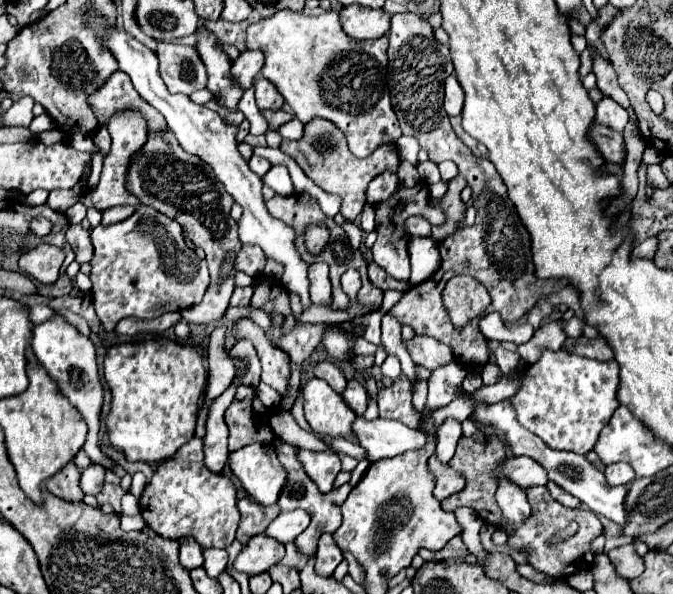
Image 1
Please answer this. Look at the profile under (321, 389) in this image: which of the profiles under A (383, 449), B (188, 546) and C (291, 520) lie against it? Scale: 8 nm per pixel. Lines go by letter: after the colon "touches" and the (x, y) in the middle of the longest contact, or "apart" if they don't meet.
A: touches (350, 428)
B: apart
C: apart

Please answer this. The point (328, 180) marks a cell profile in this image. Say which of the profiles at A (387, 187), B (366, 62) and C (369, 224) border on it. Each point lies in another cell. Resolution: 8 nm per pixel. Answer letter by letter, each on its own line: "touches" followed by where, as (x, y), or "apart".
A: touches (373, 178)
B: touches (346, 138)
C: touches (360, 213)

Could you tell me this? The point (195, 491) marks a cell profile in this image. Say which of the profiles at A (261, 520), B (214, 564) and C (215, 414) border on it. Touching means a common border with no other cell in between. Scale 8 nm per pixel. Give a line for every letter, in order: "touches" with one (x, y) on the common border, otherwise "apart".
A: touches (238, 518)
B: touches (215, 547)
C: touches (204, 460)

